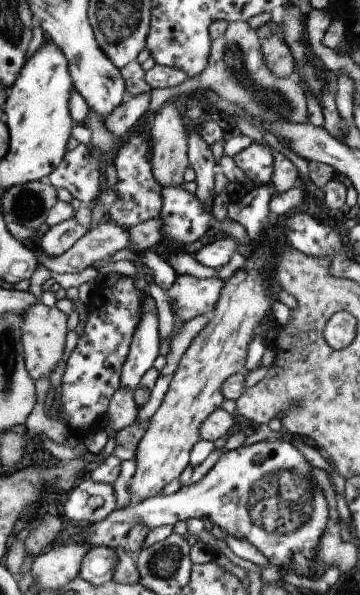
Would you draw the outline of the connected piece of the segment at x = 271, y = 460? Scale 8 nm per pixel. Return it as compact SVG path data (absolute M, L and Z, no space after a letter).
M290 437L242 446L224 453L212 469L197 483L183 487L176 494L168 496L159 494L138 504L131 503L125 509L115 510L103 521L90 524L85 530L71 537L62 545L85 542L86 546L90 545L92 548L105 546L117 549L119 546L125 545L129 534L138 525L144 525L152 531L161 526L175 527L185 519L206 517L226 533L236 538L247 539L268 559L269 566L280 567L282 573L292 572L314 579L311 567L329 521L329 506L324 493L316 489L311 482L312 469L312 465L309 465L308 461L304 459L304 455L292 446Z

